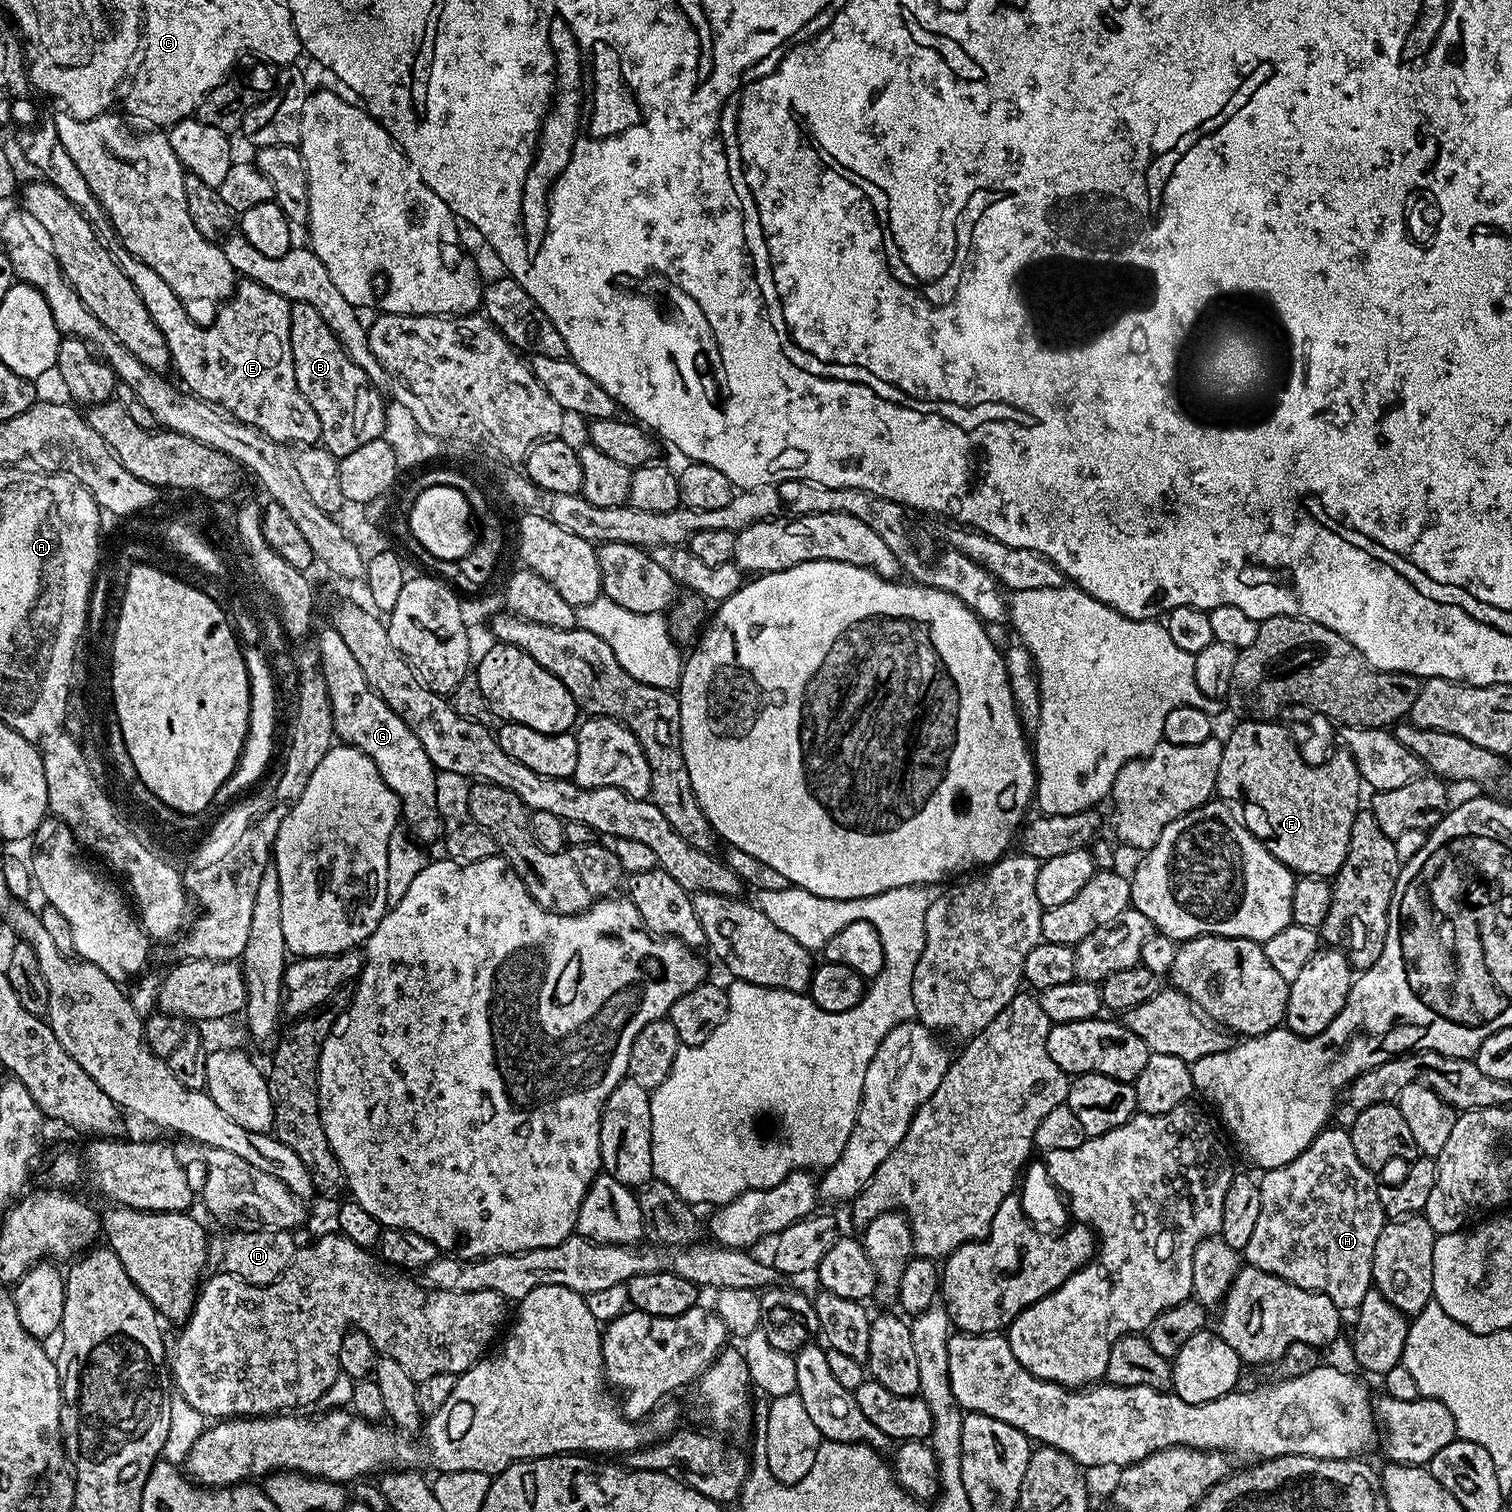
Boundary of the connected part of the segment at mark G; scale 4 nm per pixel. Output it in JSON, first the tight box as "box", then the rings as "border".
{"box":[316,626,442,846],"border":[[[328,626],[317,634],[316,648],[320,651],[320,673],[326,682],[330,698],[335,739],[341,745],[362,750],[362,754],[366,754],[366,758],[378,766],[378,774],[382,774],[386,786],[390,786],[390,790],[394,790],[400,800],[403,823],[421,845],[429,846],[436,839],[437,843],[442,836],[440,800],[436,797],[438,769],[423,749],[422,742],[415,737],[410,726],[373,690],[370,682],[366,682],[362,666],[358,666],[354,654],[350,654],[346,642],[342,642],[342,634],[338,634],[335,626]]]}

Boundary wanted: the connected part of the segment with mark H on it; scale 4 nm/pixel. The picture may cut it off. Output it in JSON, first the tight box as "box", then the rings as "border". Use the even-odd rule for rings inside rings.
{"box":[1242,1126,1386,1310],"border":[[[1329,1126],[1316,1135],[1312,1145],[1302,1154],[1298,1154],[1298,1158],[1294,1158],[1294,1162],[1290,1162],[1286,1166],[1269,1168],[1261,1176],[1264,1177],[1259,1177],[1258,1183],[1262,1194],[1262,1207],[1258,1214],[1258,1222],[1254,1225],[1254,1234],[1251,1236],[1250,1242],[1246,1242],[1244,1247],[1242,1253],[1243,1263],[1249,1268],[1257,1268],[1266,1274],[1274,1274],[1302,1290],[1326,1294],[1341,1310],[1348,1310],[1348,1308],[1352,1308],[1351,1310],[1359,1309],[1362,1298],[1366,1298],[1366,1294],[1373,1291],[1374,1288],[1372,1282],[1374,1246],[1378,1246],[1378,1234],[1382,1234],[1386,1217],[1380,1201],[1380,1184],[1378,1180],[1372,1177],[1375,1176],[1373,1169],[1362,1166],[1362,1162],[1358,1162],[1358,1154],[1354,1154],[1354,1142],[1352,1141],[1351,1131],[1344,1129],[1343,1132],[1340,1128]]]}

